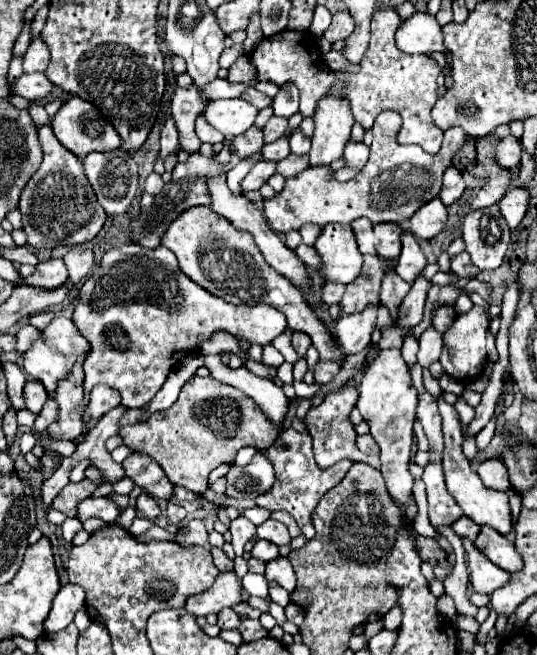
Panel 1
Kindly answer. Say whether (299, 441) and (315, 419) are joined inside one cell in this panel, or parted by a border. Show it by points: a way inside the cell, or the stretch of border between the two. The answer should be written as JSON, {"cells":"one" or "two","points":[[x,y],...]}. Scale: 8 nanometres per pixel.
{"cells":"two","points":[[308,432],[313,440],[313,455],[320,468],[330,468],[330,466],[337,464],[340,460],[343,459],[352,459],[355,462]]}

